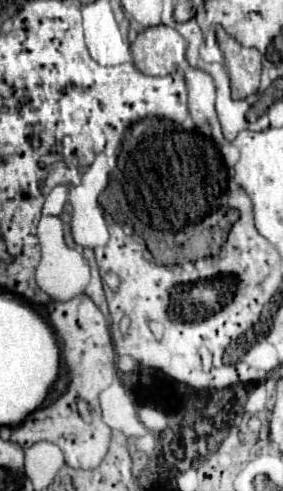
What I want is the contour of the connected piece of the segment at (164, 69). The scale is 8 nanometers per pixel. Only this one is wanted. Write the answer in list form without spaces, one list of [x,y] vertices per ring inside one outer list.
[[[157,25],[141,31],[131,45],[135,67],[143,75],[169,75],[185,61],[185,39],[167,25]]]

